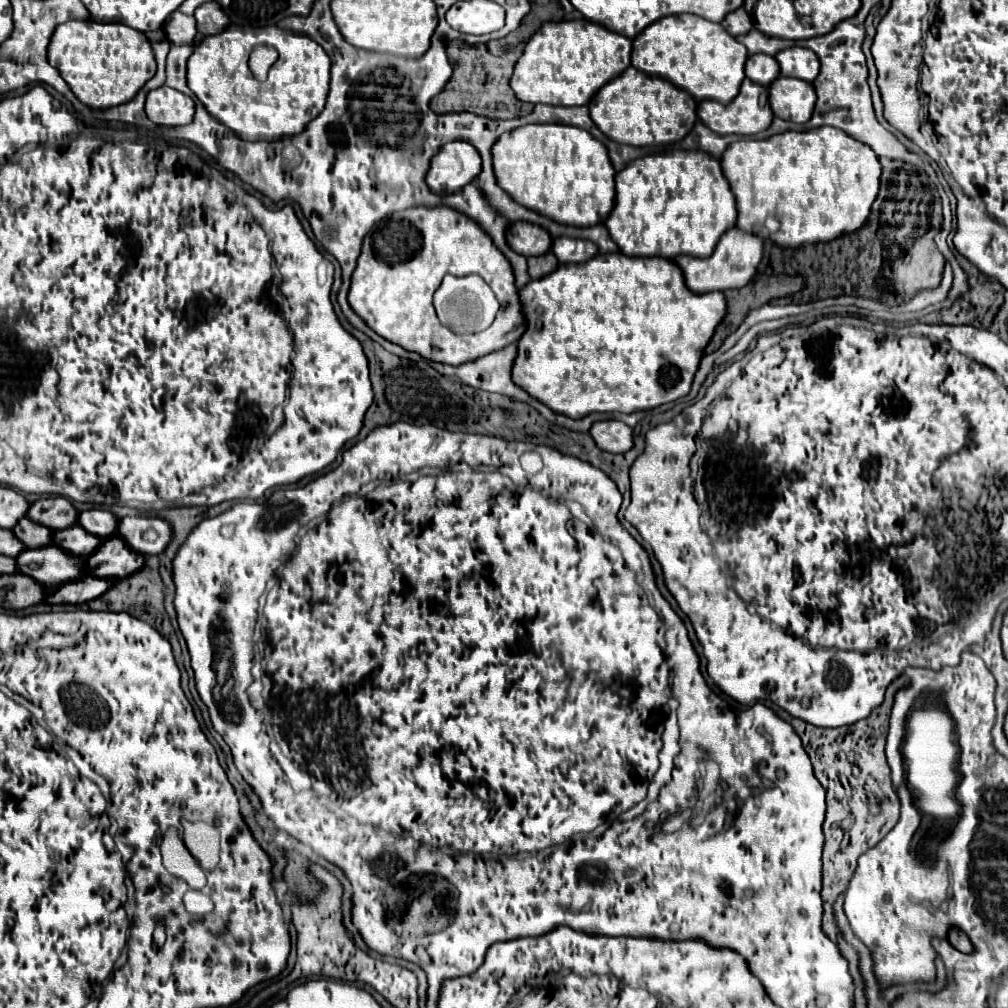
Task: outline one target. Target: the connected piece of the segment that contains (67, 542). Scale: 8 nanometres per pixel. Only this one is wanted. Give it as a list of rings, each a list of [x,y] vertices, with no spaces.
[[[75,524],[71,528],[57,530],[53,534],[53,544],[59,544],[67,552],[73,552],[77,556],[87,558],[87,556],[91,556],[101,546],[101,538],[85,532],[79,524]]]

